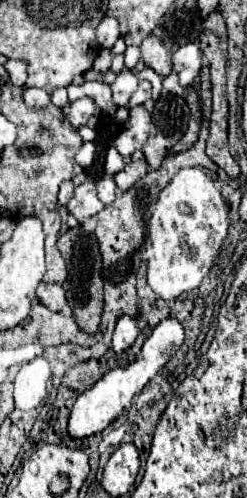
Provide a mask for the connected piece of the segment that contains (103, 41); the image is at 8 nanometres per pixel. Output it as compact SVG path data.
M104 16L102 22L96 28L96 40L102 48L112 48L114 42L120 38L120 24L116 22L116 18Z

